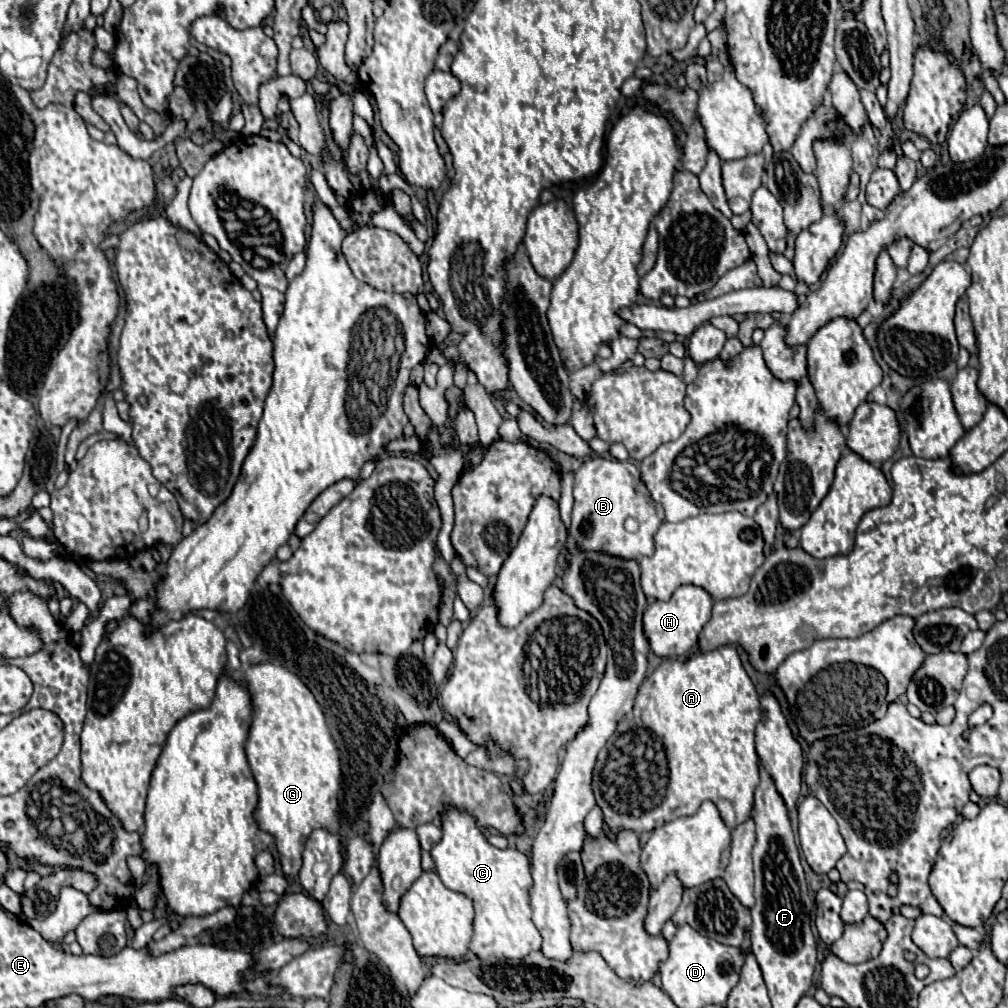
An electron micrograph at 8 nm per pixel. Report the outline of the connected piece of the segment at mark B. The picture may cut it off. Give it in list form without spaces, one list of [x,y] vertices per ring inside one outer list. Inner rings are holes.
[[[592,456],[582,464],[582,468],[574,474],[574,510],[572,510],[572,526],[570,534],[576,540],[576,548],[580,552],[584,550],[596,550],[606,552],[624,560],[638,560],[642,556],[654,554],[654,534],[664,522],[664,510],[660,504],[656,504],[646,488],[640,484],[640,472],[632,462],[620,462],[620,460],[608,460],[600,456]],[[626,520],[636,520],[636,532],[626,530]]]

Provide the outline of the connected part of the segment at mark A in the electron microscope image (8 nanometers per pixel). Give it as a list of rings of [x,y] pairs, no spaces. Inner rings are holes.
[[[722,646],[718,650],[704,652],[696,658],[666,658],[666,660],[662,660],[662,664],[642,682],[642,686],[636,694],[636,702],[634,702],[632,712],[624,720],[618,722],[616,732],[608,738],[606,746],[598,754],[598,760],[596,760],[596,766],[594,766],[594,776],[592,776],[592,790],[594,790],[594,796],[596,796],[596,804],[602,808],[604,822],[610,826],[610,830],[614,834],[618,834],[620,830],[632,830],[632,832],[642,836],[646,832],[652,832],[652,830],[660,828],[662,824],[666,824],[670,820],[694,814],[704,800],[710,800],[710,802],[716,804],[718,812],[722,814],[724,824],[730,830],[734,830],[740,822],[746,822],[750,818],[752,806],[754,806],[754,790],[760,782],[758,756],[756,756],[756,750],[754,750],[754,730],[756,730],[758,722],[760,722],[760,696],[758,696],[752,680],[748,678],[746,670],[742,666],[742,660],[738,656],[738,650],[734,646]]]

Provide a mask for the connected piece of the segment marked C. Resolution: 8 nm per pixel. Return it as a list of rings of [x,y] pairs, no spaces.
[[[450,808],[442,816],[442,832],[442,840],[430,854],[444,886],[464,894],[474,904],[476,918],[470,952],[478,958],[526,958],[530,952],[540,950],[542,938],[530,910],[530,860],[518,850],[500,850],[488,844],[476,820],[458,808]]]

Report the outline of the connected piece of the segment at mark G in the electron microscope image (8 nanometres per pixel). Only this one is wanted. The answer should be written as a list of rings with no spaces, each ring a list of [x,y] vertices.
[[[258,662],[244,672],[244,686],[252,700],[252,724],[246,740],[246,756],[258,784],[258,826],[270,832],[282,856],[288,878],[302,866],[302,850],[314,828],[338,832],[340,758],[330,730],[306,684],[280,664]]]

